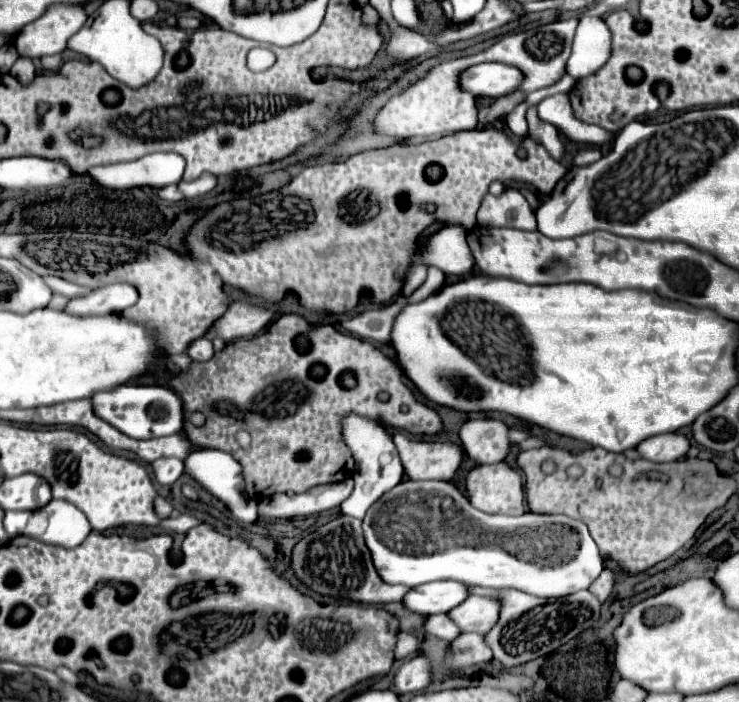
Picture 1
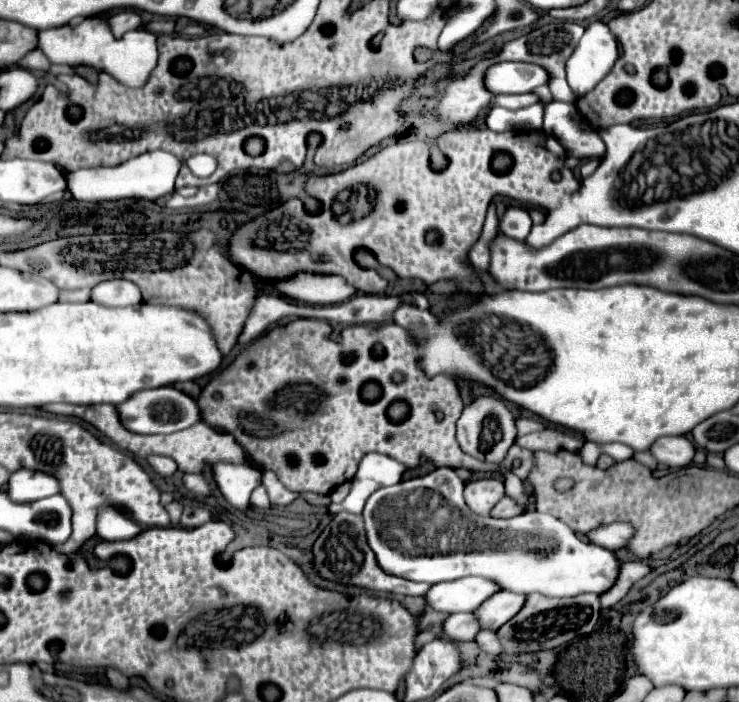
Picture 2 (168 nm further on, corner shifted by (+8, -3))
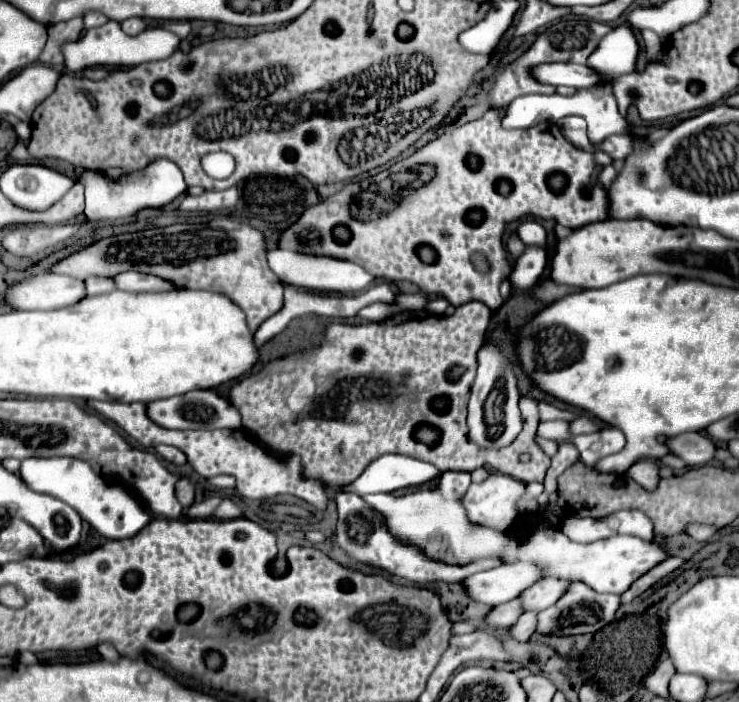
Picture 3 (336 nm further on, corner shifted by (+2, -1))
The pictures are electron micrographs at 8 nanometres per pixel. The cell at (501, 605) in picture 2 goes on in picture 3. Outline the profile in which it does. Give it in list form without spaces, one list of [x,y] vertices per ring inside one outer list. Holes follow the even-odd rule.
[[[542,578],[540,582],[536,582],[536,586],[532,586],[532,590],[524,590],[524,594],[520,594],[524,610],[546,610],[548,606],[556,604],[558,598],[568,590],[568,586],[572,584],[572,580],[562,580],[562,578]]]

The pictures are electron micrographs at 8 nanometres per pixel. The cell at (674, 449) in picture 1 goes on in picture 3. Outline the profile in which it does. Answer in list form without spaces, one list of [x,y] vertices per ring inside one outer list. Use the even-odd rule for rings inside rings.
[[[686,432],[674,438],[668,438],[666,444],[670,446],[672,454],[680,456],[688,466],[704,466],[714,460],[718,446],[700,432]]]

